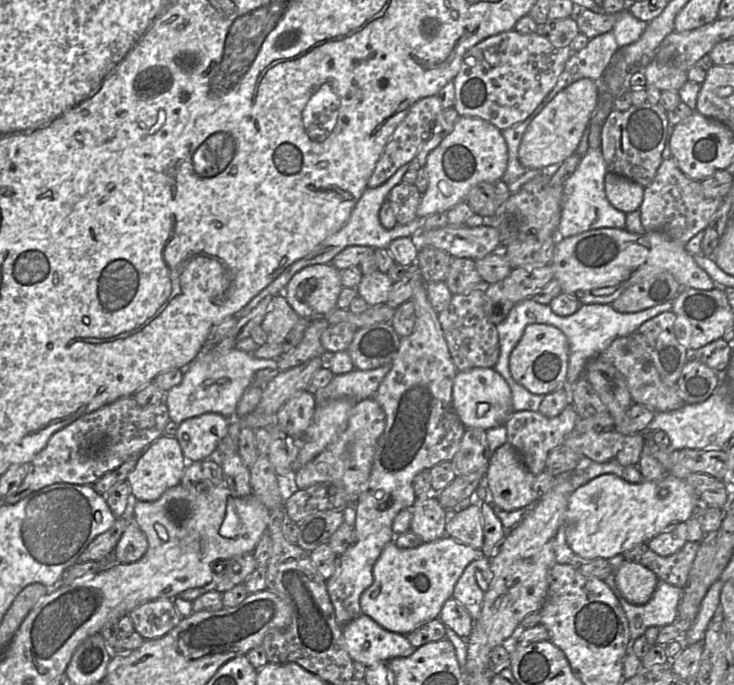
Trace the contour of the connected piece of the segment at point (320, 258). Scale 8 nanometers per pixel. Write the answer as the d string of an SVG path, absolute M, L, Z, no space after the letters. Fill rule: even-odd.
M414 158L410 163L400 167L385 183L375 188L366 188L352 209L347 223L337 232L325 238L303 258L297 260L289 267L287 267L274 281L272 281L267 287L260 291L246 305L246 307L248 307L248 312L252 311L258 305L258 303L268 295L275 296L280 294L284 296L284 290L287 284L300 270L312 265L331 264L332 259L347 247L368 246L374 250L386 249L388 245L395 239L411 237L414 234L419 234L422 231L423 219L416 219L407 225L396 224L393 229L388 230L382 226L379 220L379 211L382 204L385 201L388 201L388 194L390 193L391 189L401 182L404 174L413 169L418 171L420 168L421 166L419 165L417 158Z

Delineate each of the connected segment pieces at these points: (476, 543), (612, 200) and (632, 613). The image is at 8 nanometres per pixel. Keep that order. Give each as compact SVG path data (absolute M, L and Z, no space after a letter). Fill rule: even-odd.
M472 503L461 511L451 513L445 526L445 536L481 550L483 524L480 503Z
M607 172L604 178L605 195L609 203L625 214L638 210L644 195L644 188L623 176Z
M617 556L610 561L611 573L604 580L618 598L628 619L632 640L645 635L651 645L656 644L660 628L674 624L678 618L678 604L683 589L659 580L651 599L643 605L628 602L616 584L616 573L623 563L624 556Z

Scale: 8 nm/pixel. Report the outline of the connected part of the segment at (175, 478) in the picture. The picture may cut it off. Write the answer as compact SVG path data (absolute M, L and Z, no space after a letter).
M162 435L143 451L135 467L128 474L126 482L130 485L131 495L138 501L157 500L165 491L180 484L187 463L176 437Z

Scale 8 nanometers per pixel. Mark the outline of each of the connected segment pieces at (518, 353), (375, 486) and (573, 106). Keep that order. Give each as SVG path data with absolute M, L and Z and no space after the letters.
M547 324L528 325L513 349L509 369L514 381L536 395L547 395L563 389L569 361L569 342L558 328Z
M424 282L415 287L411 301L416 315L414 330L409 336L400 338L400 346L391 363L391 369L372 397L384 411L386 425L375 448L369 479L355 504L354 542L343 554L337 556L334 573L326 580L336 620L342 627L362 614L360 597L373 583L373 566L383 548L389 542L395 542L399 536L394 535L393 521L401 510L410 509L416 500L414 477L422 470L429 470L442 461L451 461L465 432L465 427L452 404L452 387L457 369L444 338L438 314L428 300Z
M590 78L579 79L557 93L526 128L518 149L521 165L526 170L551 170L575 154L596 110L598 93L598 82Z

